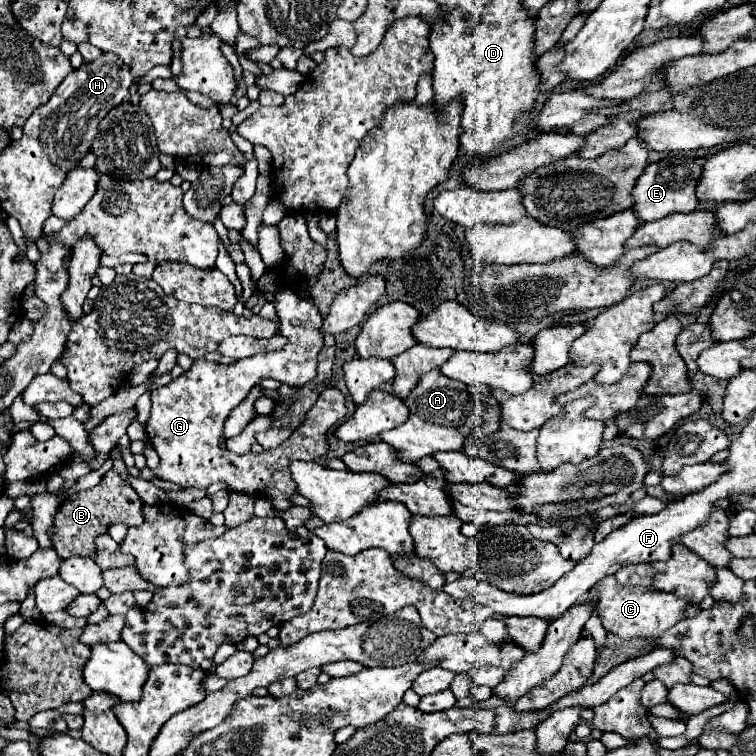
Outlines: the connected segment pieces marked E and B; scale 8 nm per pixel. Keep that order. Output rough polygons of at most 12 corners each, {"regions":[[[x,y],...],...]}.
{"regions":[[[700,159],[650,163],[632,189],[642,223],[692,213]],[[110,469],[66,497],[50,541],[62,559],[94,557],[110,523],[140,525],[142,501]]]}

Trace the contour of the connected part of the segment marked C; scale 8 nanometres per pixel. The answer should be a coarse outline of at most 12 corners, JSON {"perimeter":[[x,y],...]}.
{"perimeter":[[596,583],[596,613],[620,639],[656,639],[690,599]]}

